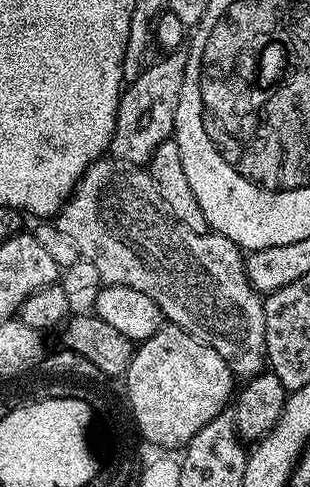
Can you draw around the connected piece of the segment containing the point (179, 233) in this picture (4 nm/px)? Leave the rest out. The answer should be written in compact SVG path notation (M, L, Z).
M115 157L97 159L84 171L84 176L76 183L75 191L64 202L64 206L60 208L54 222L58 229L62 229L66 233L66 237L70 237L70 241L74 241L74 245L80 250L80 258L88 259L95 265L100 274L101 284L126 285L130 289L138 289L138 293L146 293L146 297L150 297L150 301L154 301L158 305L158 309L171 326L181 327L186 333L190 333L195 339L210 345L210 349L218 352L226 361L226 365L232 371L233 376L240 377L240 375L244 375L243 377L251 377L265 370L268 354L266 353L264 299L261 292L252 288L251 283L248 282L245 252L237 247L234 241L230 241L221 235L215 233L203 235L202 233L194 233L194 229L186 229L186 225L182 225L182 221L178 221L172 216L170 209L164 204L162 197L154 189L154 181L150 181L147 170L143 166L135 163L126 163Z

